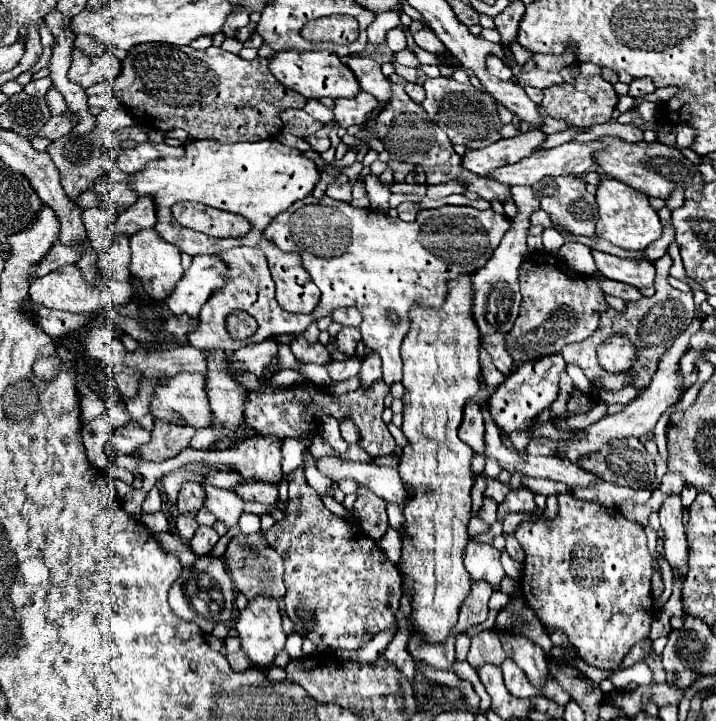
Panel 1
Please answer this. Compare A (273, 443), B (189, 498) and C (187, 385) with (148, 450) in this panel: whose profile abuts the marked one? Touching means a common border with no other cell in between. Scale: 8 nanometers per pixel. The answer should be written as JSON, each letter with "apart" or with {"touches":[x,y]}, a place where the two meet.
{"A":{"touches":[165,459]},"B":"apart","C":{"touches":[175,423]}}

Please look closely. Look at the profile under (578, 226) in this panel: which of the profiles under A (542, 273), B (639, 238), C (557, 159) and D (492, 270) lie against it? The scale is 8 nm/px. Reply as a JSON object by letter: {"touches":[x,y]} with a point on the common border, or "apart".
{"A":"apart","B":{"touches":[598,215]},"C":{"touches":[554,175]},"D":{"touches":[537,196]}}

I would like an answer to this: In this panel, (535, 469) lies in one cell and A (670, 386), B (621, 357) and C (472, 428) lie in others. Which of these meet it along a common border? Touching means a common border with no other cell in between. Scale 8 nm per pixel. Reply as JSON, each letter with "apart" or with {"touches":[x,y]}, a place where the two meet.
{"A":{"touches":[568,461]},"B":"apart","C":{"touches":[484,434]}}

